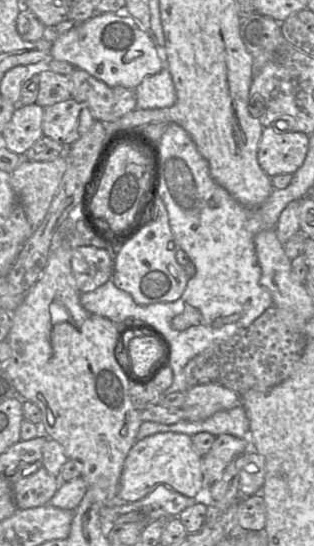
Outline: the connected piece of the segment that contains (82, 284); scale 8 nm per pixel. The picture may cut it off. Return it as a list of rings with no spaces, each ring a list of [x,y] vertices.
[[[94,246],[72,249],[71,269],[81,293],[93,291],[112,278],[114,251]]]

